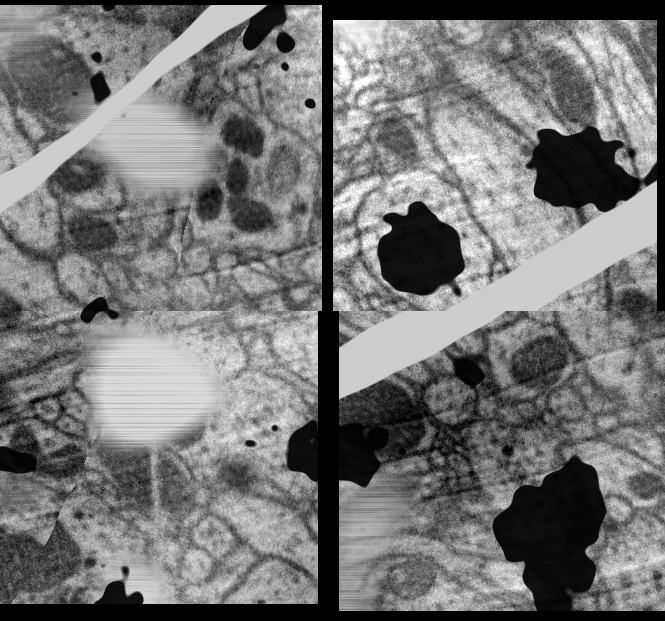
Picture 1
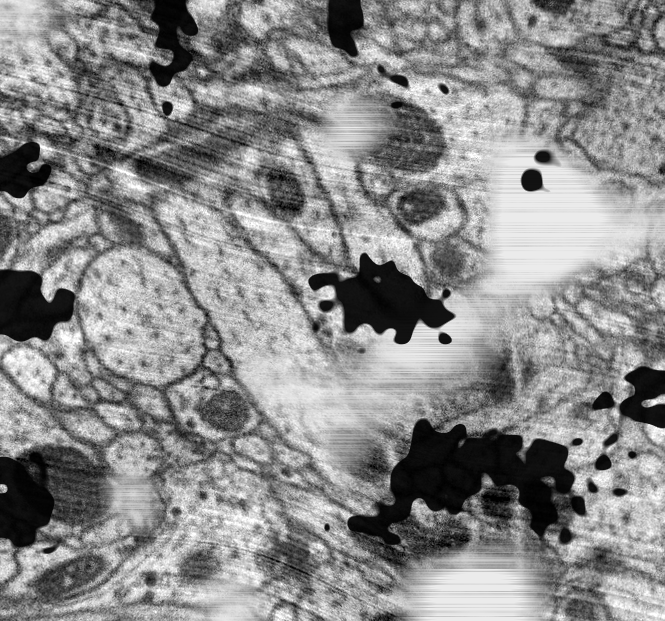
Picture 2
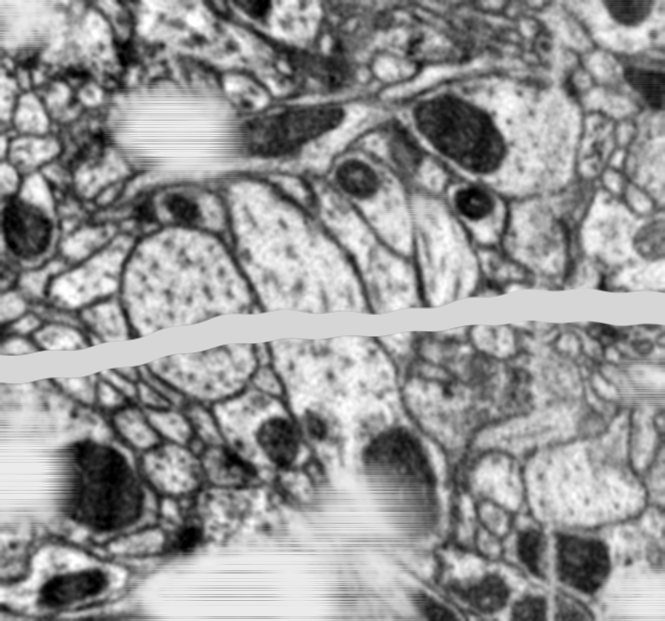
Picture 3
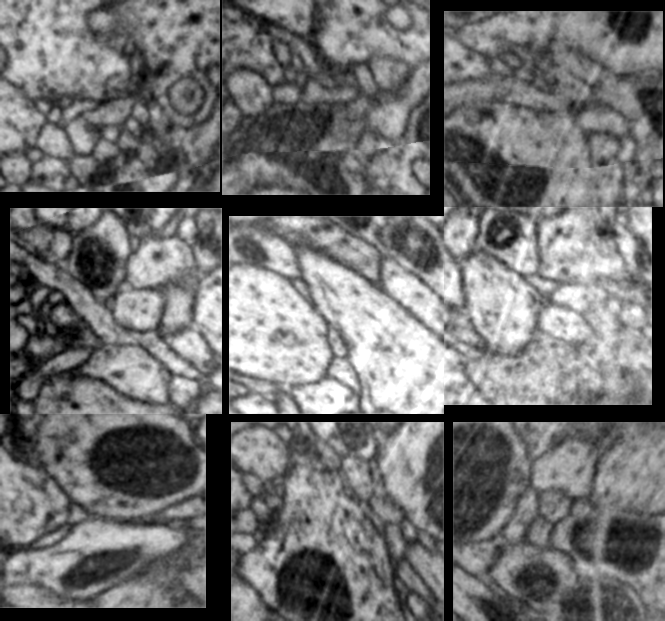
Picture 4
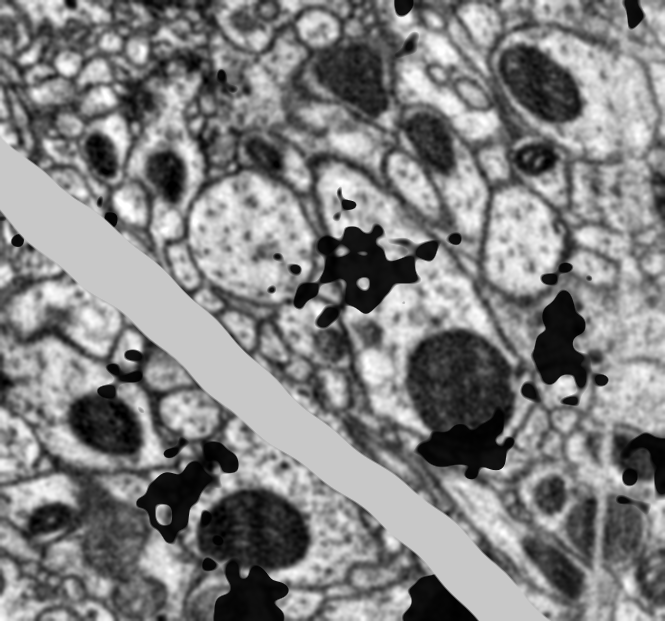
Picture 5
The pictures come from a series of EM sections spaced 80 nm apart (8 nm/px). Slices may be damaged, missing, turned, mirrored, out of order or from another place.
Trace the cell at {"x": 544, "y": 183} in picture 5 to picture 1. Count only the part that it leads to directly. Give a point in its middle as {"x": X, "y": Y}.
{"x": 79, "y": 178}

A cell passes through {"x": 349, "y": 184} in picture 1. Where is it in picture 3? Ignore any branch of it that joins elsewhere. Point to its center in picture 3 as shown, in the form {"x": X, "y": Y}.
{"x": 98, "y": 278}

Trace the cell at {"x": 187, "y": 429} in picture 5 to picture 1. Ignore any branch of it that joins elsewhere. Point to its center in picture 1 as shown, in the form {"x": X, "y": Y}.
{"x": 449, "y": 399}

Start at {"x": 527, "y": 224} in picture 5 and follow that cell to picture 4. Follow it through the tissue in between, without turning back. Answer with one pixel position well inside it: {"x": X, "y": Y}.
{"x": 502, "y": 303}

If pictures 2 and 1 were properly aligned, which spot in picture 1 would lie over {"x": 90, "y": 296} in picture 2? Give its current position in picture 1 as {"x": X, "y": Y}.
{"x": 367, "y": 222}

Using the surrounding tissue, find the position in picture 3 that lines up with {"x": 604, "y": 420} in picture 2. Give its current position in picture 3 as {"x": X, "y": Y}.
{"x": 626, "y": 466}

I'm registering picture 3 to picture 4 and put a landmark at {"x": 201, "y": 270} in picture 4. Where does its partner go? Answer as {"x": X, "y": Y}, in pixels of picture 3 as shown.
{"x": 129, "y": 251}

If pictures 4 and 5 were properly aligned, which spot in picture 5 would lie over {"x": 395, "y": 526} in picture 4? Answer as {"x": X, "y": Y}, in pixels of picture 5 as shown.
{"x": 388, "y": 429}

